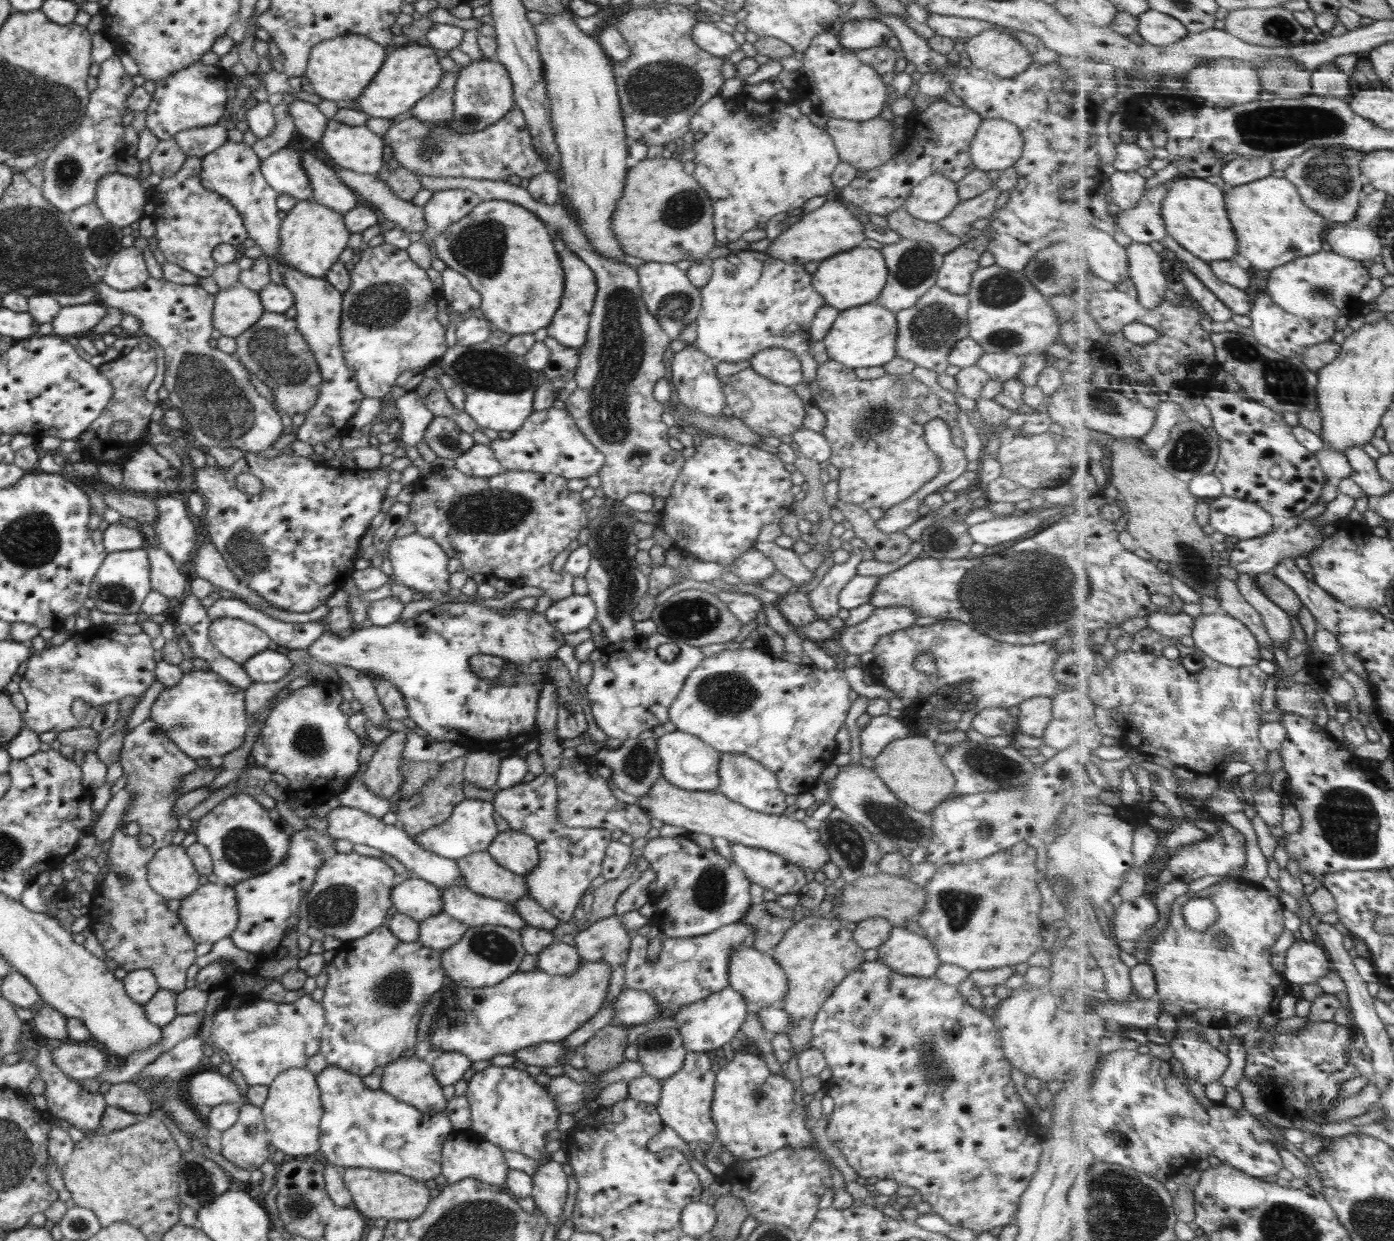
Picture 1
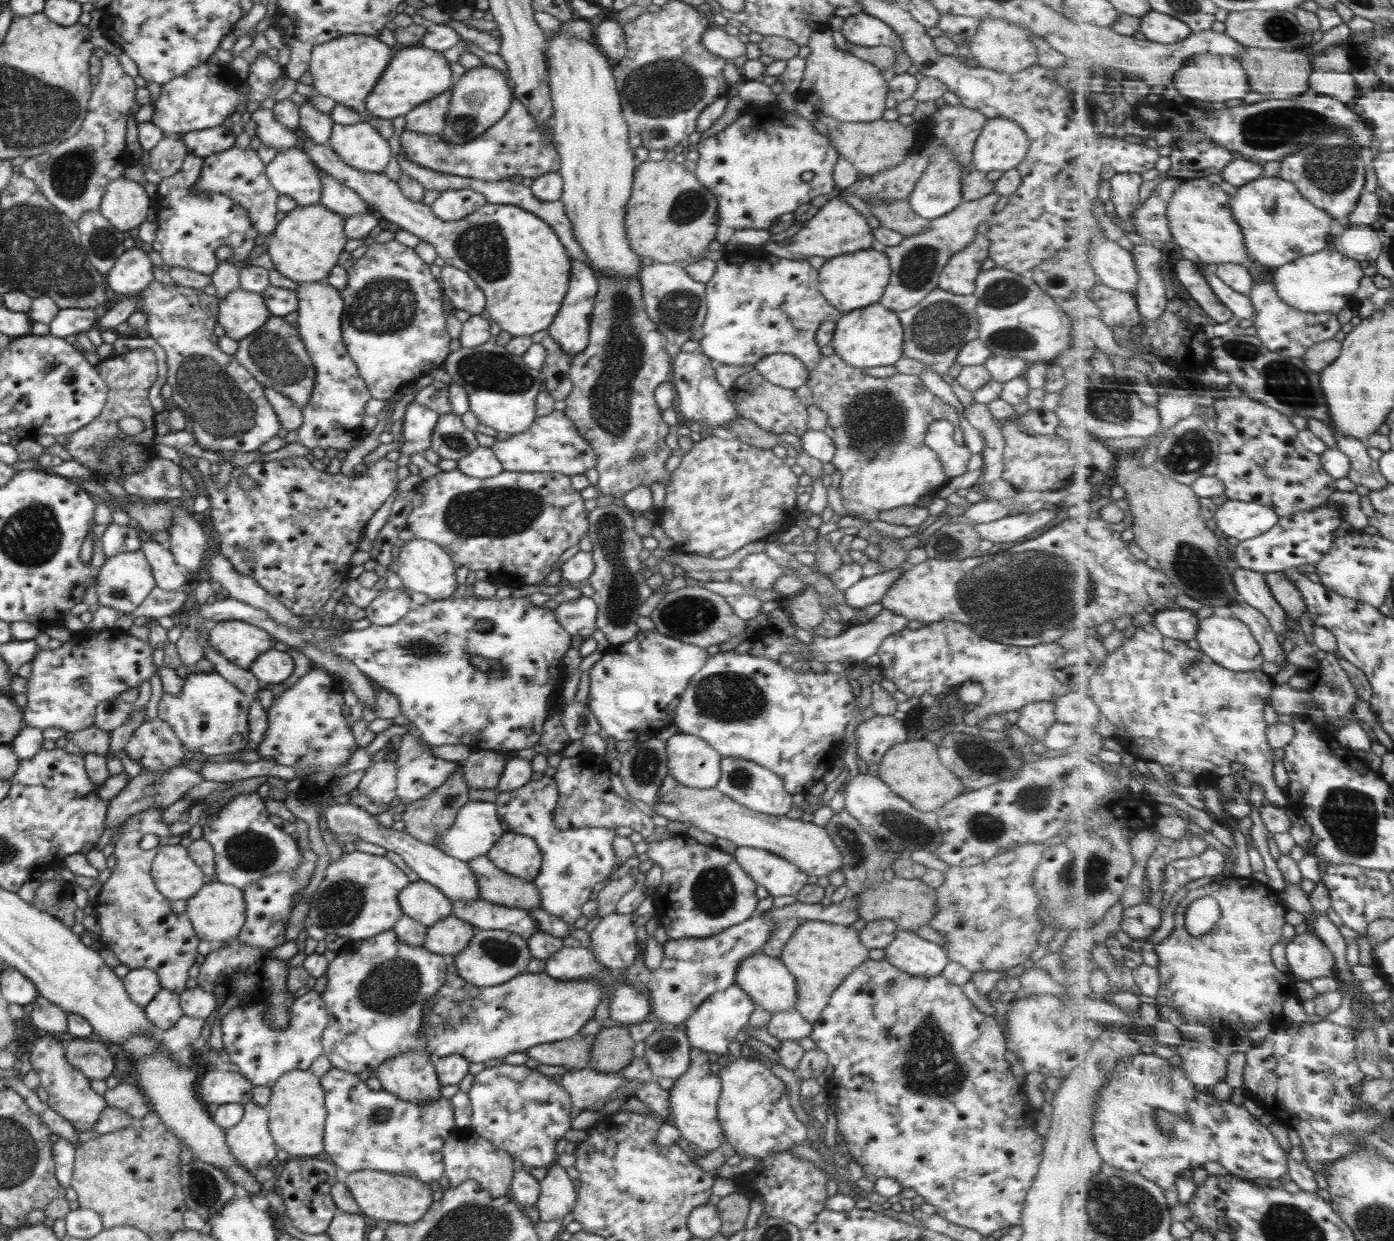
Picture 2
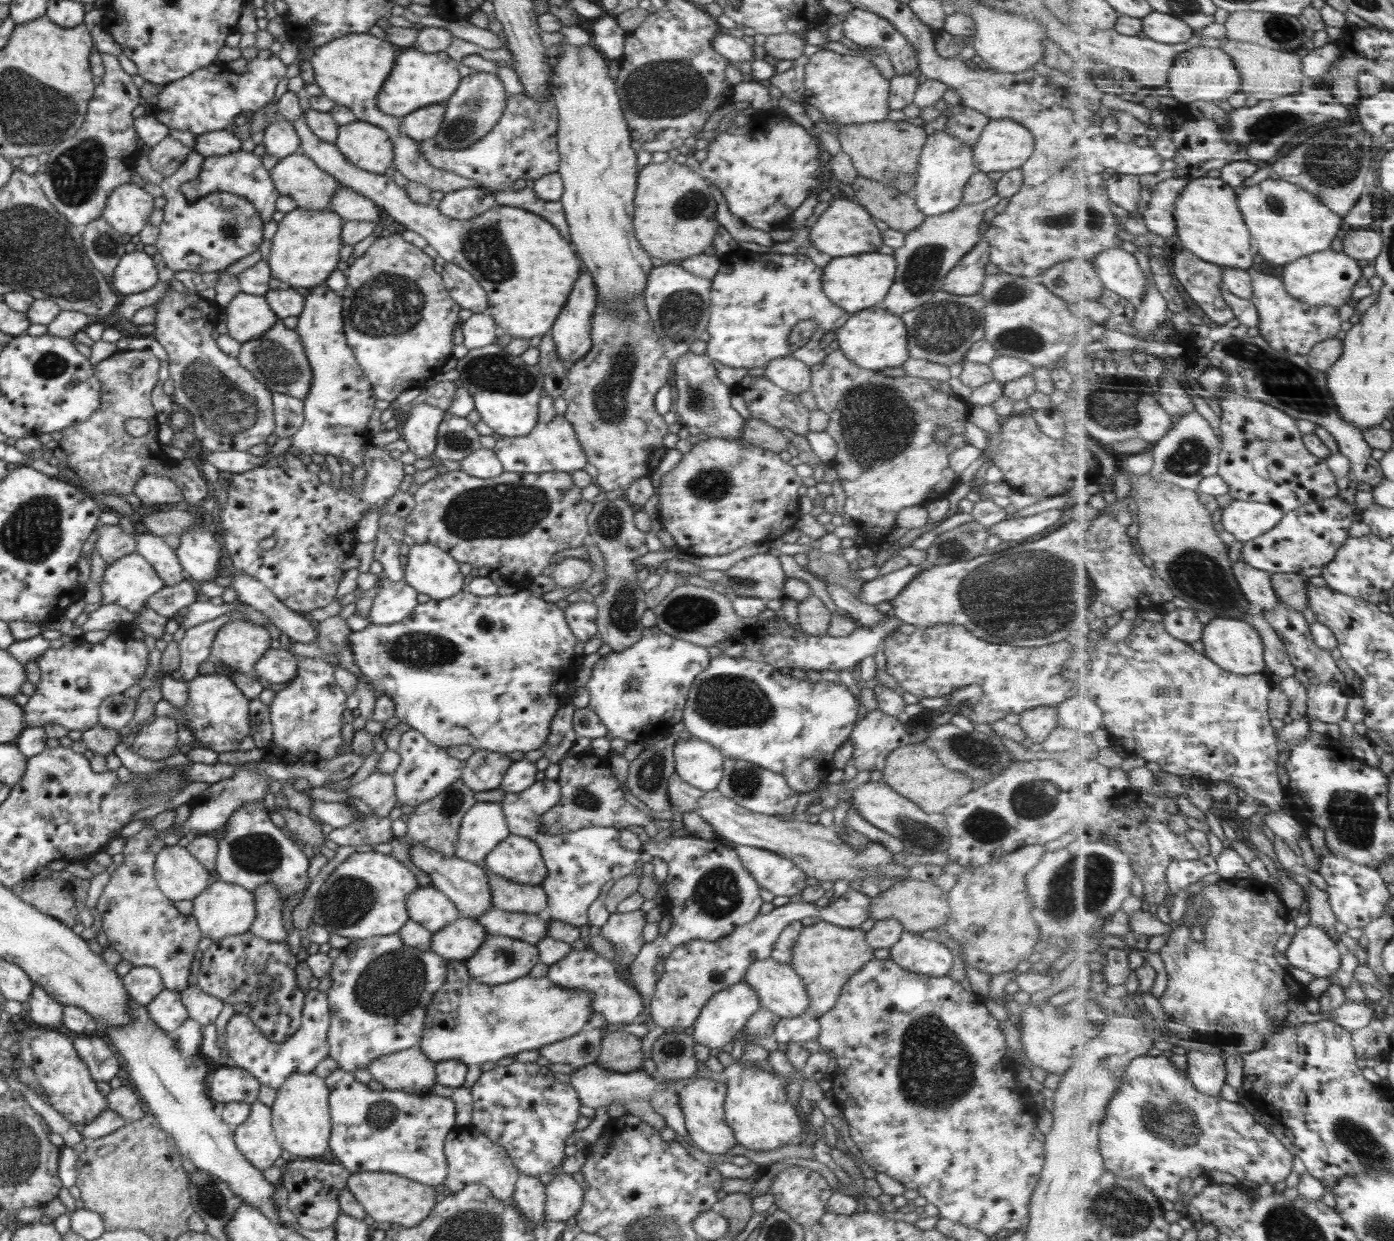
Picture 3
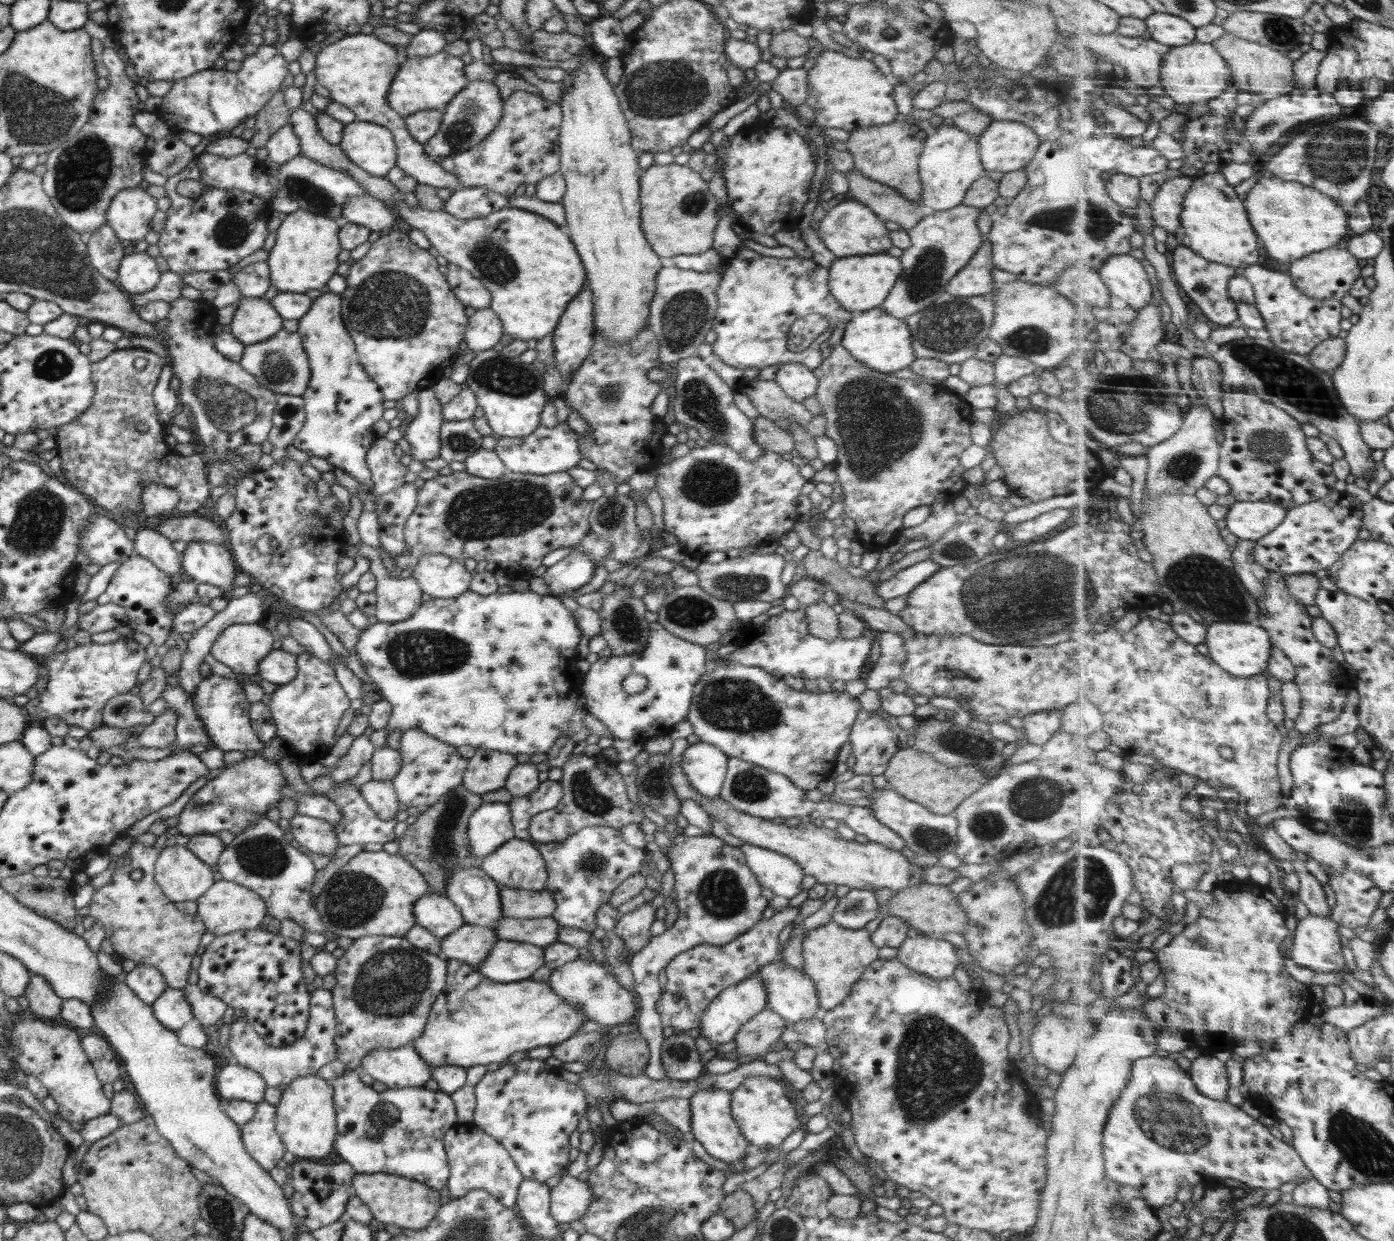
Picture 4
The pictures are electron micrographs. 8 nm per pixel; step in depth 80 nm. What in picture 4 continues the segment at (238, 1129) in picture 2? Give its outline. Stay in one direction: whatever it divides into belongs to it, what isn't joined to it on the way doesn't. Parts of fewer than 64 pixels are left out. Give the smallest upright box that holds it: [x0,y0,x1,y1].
[241,1102,287,1171]

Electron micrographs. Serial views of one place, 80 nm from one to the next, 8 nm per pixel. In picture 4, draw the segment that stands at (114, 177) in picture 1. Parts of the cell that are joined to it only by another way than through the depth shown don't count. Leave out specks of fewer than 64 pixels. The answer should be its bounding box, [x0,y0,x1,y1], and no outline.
[105,188,158,240]

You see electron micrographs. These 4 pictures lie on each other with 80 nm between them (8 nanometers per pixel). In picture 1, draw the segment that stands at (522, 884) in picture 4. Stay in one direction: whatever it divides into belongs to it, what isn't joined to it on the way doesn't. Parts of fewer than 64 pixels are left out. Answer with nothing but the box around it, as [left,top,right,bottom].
[487,828,540,877]

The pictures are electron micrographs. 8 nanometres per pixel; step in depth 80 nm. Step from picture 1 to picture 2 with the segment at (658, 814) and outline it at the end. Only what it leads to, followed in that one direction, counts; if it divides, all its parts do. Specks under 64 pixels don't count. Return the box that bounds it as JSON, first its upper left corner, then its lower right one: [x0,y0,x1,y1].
[651,776,841,877]

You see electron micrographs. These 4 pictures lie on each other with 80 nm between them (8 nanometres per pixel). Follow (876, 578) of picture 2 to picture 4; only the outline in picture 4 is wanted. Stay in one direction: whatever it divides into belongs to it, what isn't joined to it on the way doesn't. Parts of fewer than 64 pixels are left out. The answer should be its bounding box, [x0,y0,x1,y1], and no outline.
[875,559,940,601]

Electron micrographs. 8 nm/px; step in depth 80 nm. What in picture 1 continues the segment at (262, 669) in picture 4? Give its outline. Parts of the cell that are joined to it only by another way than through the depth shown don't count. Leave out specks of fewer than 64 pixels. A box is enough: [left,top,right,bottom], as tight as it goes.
[241,649,294,683]

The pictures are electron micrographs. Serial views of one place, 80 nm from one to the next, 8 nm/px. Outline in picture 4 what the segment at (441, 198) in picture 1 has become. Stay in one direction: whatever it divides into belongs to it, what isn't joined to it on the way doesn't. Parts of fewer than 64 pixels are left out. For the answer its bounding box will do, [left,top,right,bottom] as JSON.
[443,187,510,220]

